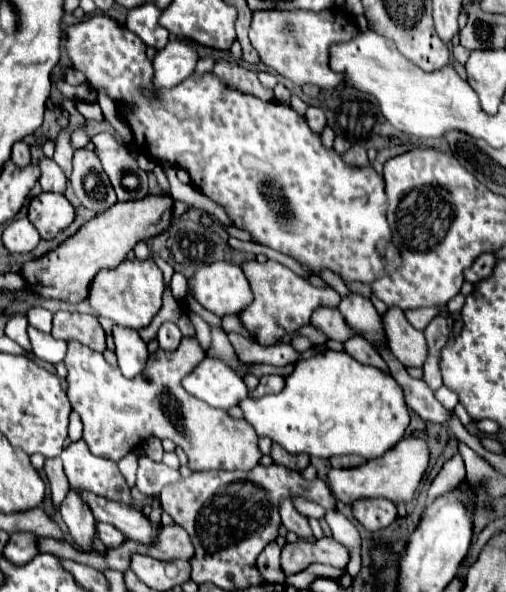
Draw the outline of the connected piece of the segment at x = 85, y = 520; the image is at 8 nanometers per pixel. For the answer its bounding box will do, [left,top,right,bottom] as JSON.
[59,490,95,550]

